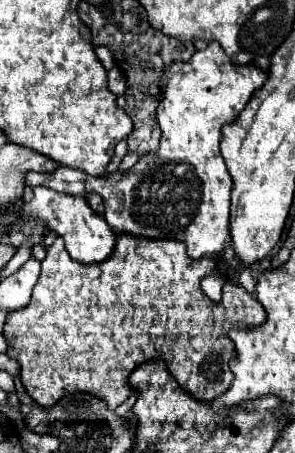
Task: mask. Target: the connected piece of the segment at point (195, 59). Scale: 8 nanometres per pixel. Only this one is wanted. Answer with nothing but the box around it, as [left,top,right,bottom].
[26,42,268,258]

